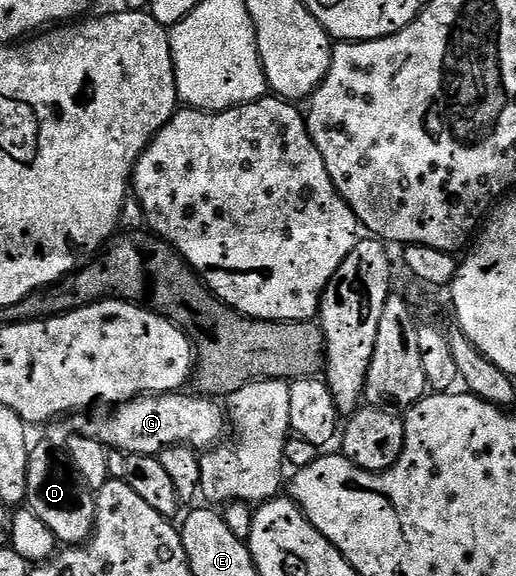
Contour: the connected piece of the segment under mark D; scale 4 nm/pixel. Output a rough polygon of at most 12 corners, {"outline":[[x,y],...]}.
{"outline":[[34,442],[25,505],[67,547],[85,543],[95,491],[61,445]]}

